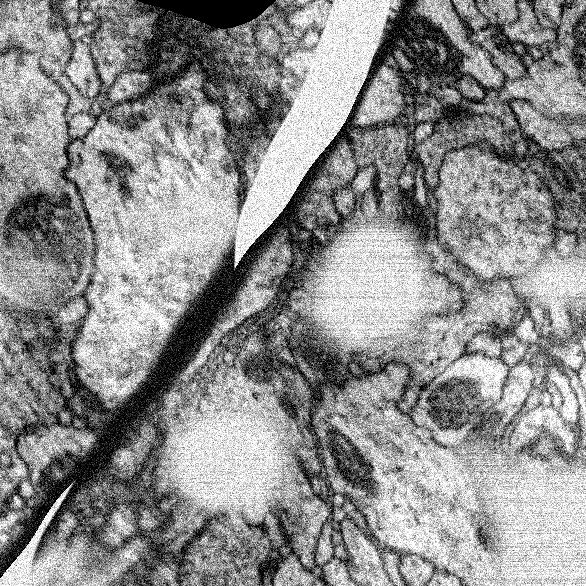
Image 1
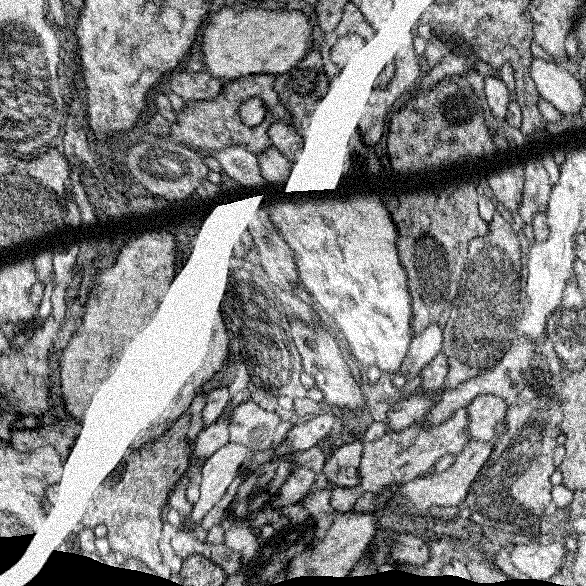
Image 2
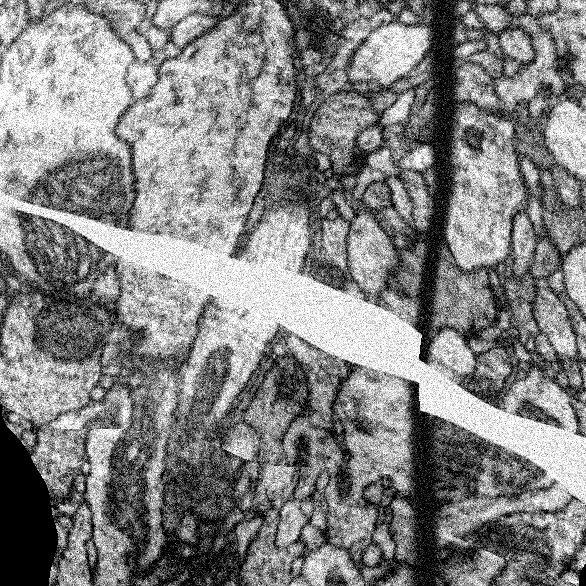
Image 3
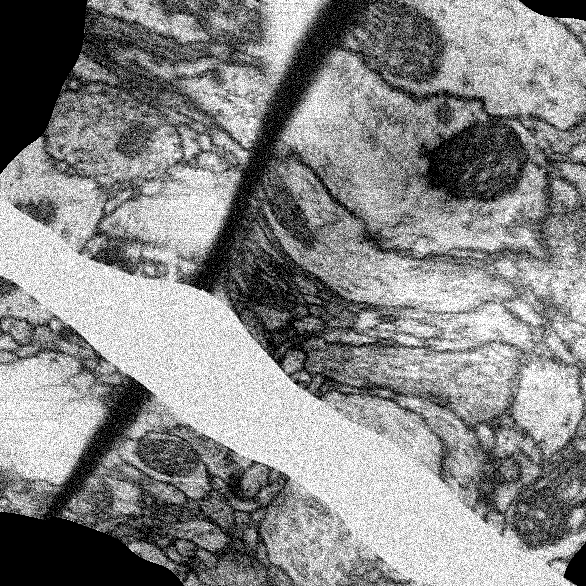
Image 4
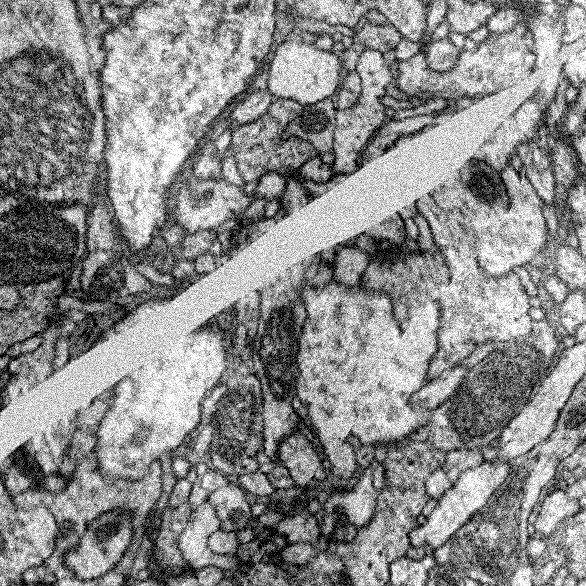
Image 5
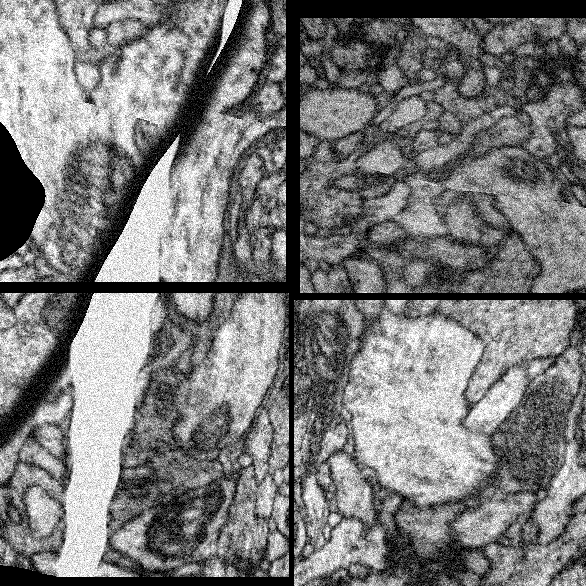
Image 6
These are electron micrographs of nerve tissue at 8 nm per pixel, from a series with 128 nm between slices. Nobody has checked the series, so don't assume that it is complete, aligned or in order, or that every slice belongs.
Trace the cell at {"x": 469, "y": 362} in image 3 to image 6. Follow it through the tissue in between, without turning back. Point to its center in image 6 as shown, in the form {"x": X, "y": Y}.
{"x": 505, "y": 396}

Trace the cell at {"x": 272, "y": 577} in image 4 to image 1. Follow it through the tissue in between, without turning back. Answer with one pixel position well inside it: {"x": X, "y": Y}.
{"x": 568, "y": 221}

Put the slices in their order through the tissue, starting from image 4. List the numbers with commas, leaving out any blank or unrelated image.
4, 1, 3, 6, 5, 2

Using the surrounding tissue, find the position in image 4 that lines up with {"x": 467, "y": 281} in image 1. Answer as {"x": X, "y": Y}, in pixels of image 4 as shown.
{"x": 265, "y": 481}

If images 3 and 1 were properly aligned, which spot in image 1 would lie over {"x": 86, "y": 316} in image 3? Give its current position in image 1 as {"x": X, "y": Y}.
{"x": 55, "y": 324}

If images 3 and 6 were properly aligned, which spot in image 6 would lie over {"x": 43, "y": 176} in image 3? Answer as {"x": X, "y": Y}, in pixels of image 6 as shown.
{"x": 73, "y": 190}

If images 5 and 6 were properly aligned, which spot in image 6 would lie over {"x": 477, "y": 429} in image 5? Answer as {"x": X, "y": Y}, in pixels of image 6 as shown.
{"x": 533, "y": 471}

